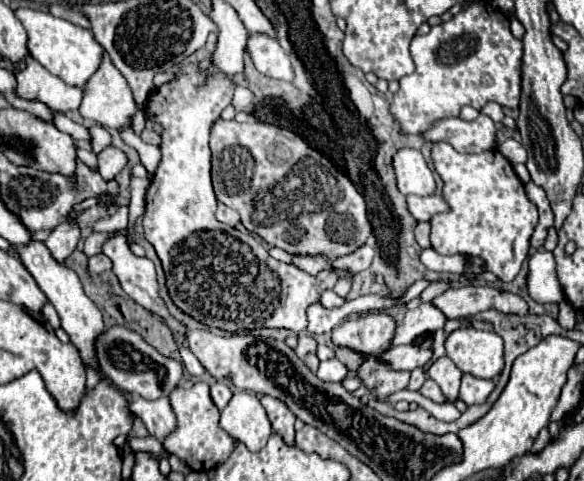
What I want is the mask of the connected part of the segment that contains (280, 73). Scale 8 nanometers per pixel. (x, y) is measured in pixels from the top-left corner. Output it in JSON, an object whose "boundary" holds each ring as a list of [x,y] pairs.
{"boundary":[[[250,35],[248,39],[248,53],[252,57],[254,67],[274,79],[292,81],[294,69],[290,57],[280,47],[280,43],[268,35]]]}

